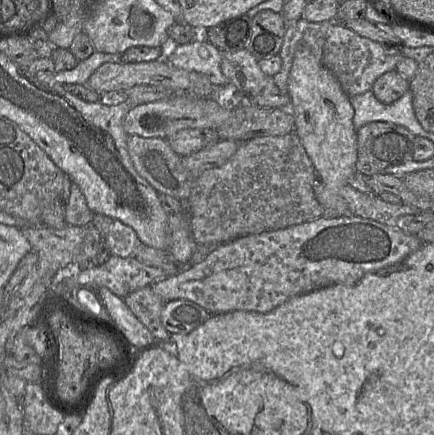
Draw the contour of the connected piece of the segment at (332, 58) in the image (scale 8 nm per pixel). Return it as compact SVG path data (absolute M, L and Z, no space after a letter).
M333 21L323 47L322 65L334 75L344 93L350 97L372 90L375 80L395 70L402 57L398 47L372 41L346 28L344 24Z

